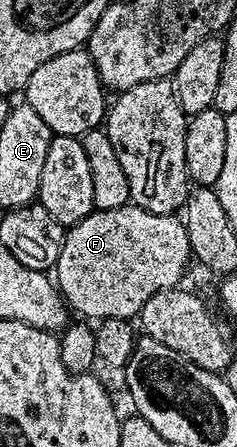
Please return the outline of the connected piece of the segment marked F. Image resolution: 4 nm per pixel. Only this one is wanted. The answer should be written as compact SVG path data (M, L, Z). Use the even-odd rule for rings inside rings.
M129 203L113 209L96 209L65 232L62 251L54 266L54 281L65 302L84 316L81 318L132 319L152 295L158 295L158 291L177 288L183 282L180 280L184 277L184 268L192 256L190 239L187 238L186 227L179 216L151 213Z

